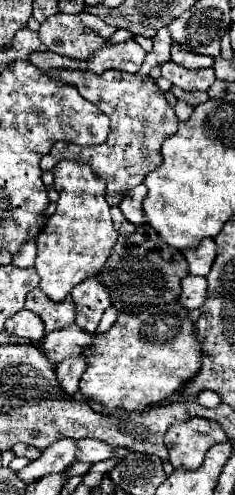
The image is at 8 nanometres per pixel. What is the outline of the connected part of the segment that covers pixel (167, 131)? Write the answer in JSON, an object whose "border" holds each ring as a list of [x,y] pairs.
{"border":[[[53,69],[49,71],[49,77],[75,87],[81,97],[95,103],[111,119],[111,133],[103,145],[81,149],[73,143],[59,141],[51,147],[51,155],[57,161],[71,159],[89,163],[93,173],[107,181],[107,203],[117,205],[129,189],[143,183],[145,175],[161,163],[161,145],[177,131],[179,123],[173,107],[165,101],[165,93],[155,79],[143,79],[137,73],[119,73],[111,69],[97,75],[81,69]]]}

